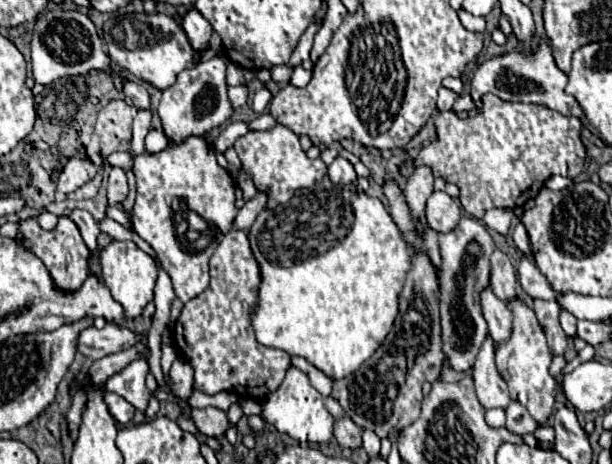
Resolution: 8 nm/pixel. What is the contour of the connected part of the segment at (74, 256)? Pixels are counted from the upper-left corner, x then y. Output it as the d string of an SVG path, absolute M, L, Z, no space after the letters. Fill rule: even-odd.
M34 217L20 221L16 241L24 249L32 251L38 259L42 259L42 263L48 267L48 271L52 275L52 281L56 283L56 287L60 287L60 291L76 291L76 287L82 287L84 279L88 277L90 251L88 251L88 247L84 247L84 239L82 239L76 223L72 223L70 217L60 217L56 229L52 229L52 231L44 231Z

